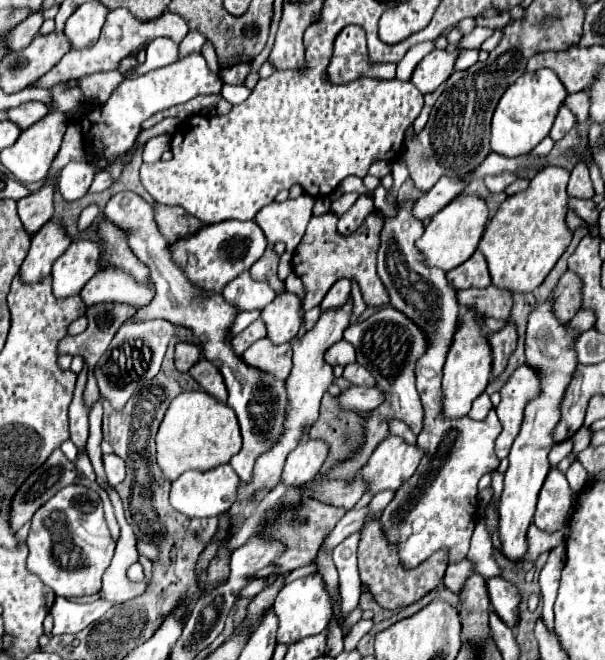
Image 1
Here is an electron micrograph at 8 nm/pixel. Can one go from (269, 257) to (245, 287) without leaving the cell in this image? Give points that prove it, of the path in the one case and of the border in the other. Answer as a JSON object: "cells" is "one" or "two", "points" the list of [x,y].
{"cells":"two","points":[[249,271],[251,278],[253,280],[268,283],[268,285],[270,285],[270,287],[277,294]]}

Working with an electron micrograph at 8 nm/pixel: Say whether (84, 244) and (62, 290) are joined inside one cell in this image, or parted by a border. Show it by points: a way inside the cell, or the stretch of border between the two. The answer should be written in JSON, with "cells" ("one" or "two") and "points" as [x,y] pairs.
{"cells":"one","points":[[66,286]]}

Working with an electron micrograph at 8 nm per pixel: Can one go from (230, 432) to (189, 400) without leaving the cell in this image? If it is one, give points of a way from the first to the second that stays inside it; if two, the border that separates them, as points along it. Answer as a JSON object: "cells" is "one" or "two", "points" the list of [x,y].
{"cells":"one","points":[[203,417]]}

